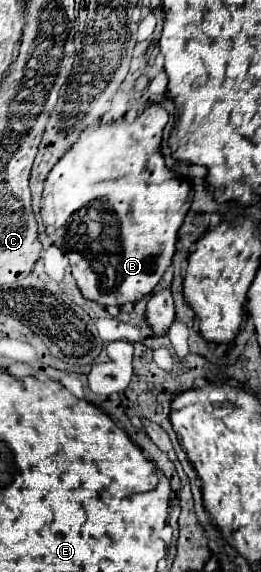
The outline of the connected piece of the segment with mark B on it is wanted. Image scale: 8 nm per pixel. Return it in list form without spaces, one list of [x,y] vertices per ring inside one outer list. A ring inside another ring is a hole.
[[[149,105],[133,123],[121,121],[89,127],[47,175],[41,199],[47,235],[69,257],[81,295],[101,307],[123,307],[153,293],[175,255],[177,231],[191,207],[191,189],[187,181],[173,181],[175,173],[165,167],[161,133],[167,119],[169,115],[161,105]]]

